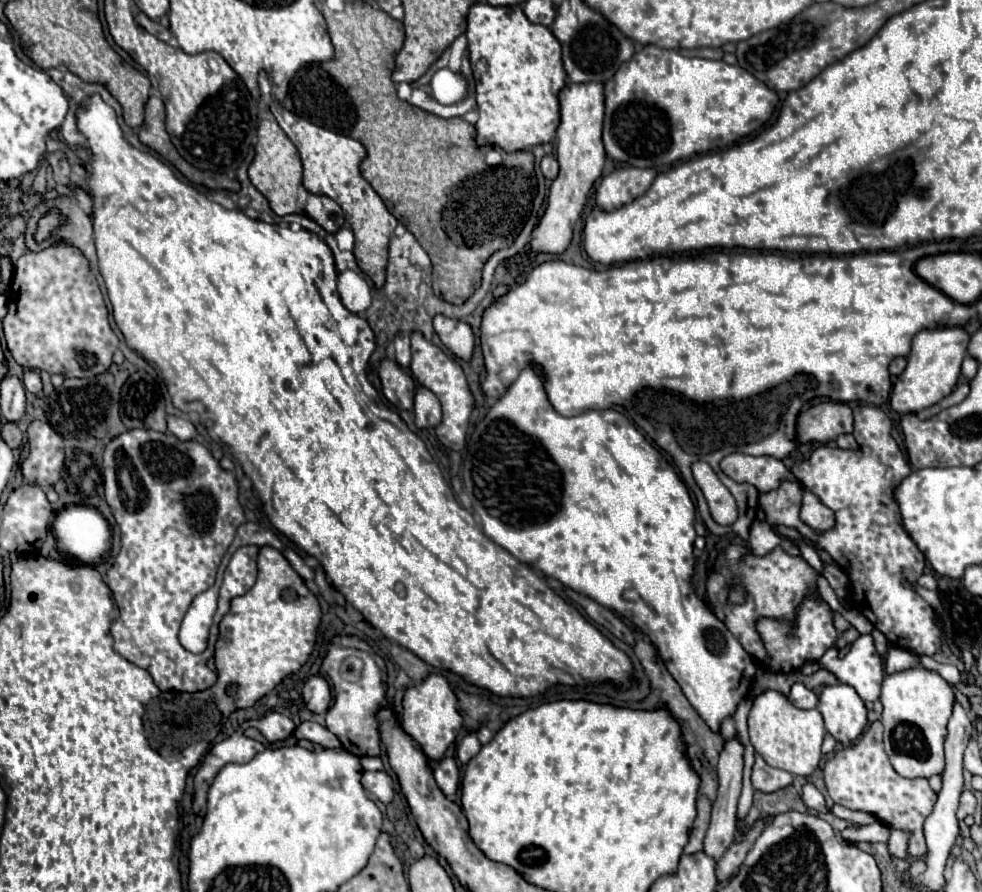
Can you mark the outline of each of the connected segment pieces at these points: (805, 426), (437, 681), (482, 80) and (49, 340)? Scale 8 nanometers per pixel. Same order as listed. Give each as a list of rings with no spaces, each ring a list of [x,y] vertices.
[[[820,402],[798,416],[800,442],[830,442],[846,432],[852,432],[852,410],[848,404]]]
[[[428,674],[418,686],[410,686],[402,702],[402,728],[422,746],[428,758],[442,758],[446,748],[458,738],[464,718],[450,682],[442,674]]]
[[[478,2],[468,12],[466,38],[480,114],[476,122],[476,144],[518,152],[552,142],[560,124],[558,96],[566,82],[560,42],[554,34],[542,24],[532,24],[520,4],[490,6]]]
[[[58,244],[38,254],[28,252],[16,262],[14,278],[8,290],[8,314],[2,322],[6,344],[15,361],[23,367],[34,367],[50,374],[61,374],[68,378],[92,378],[108,370],[108,366],[112,364],[112,354],[118,348],[118,338],[108,324],[108,310],[104,306],[88,260],[68,244]]]

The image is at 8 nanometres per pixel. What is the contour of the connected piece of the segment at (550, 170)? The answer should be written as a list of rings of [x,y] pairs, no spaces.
[[[544,156],[542,162],[540,162],[540,168],[542,168],[542,174],[548,178],[548,180],[554,180],[556,174],[558,174],[558,162],[554,156]]]

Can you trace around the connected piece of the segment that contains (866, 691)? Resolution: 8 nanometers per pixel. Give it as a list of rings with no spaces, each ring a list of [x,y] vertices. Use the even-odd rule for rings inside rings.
[[[860,634],[844,658],[840,659],[838,649],[832,647],[818,662],[821,667],[834,672],[840,682],[852,686],[864,702],[880,698],[884,670],[870,634]],[[835,660],[838,660],[836,664]]]

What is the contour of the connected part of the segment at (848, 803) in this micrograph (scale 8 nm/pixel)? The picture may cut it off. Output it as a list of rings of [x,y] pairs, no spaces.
[[[874,720],[852,746],[834,752],[826,760],[822,772],[828,794],[836,804],[842,804],[850,810],[872,812],[882,824],[908,832],[910,834],[908,854],[916,860],[924,858],[926,840],[922,836],[922,826],[926,816],[932,812],[932,806],[936,802],[936,792],[930,788],[926,778],[910,780],[900,776],[892,768],[882,748],[882,724],[878,720]]]

